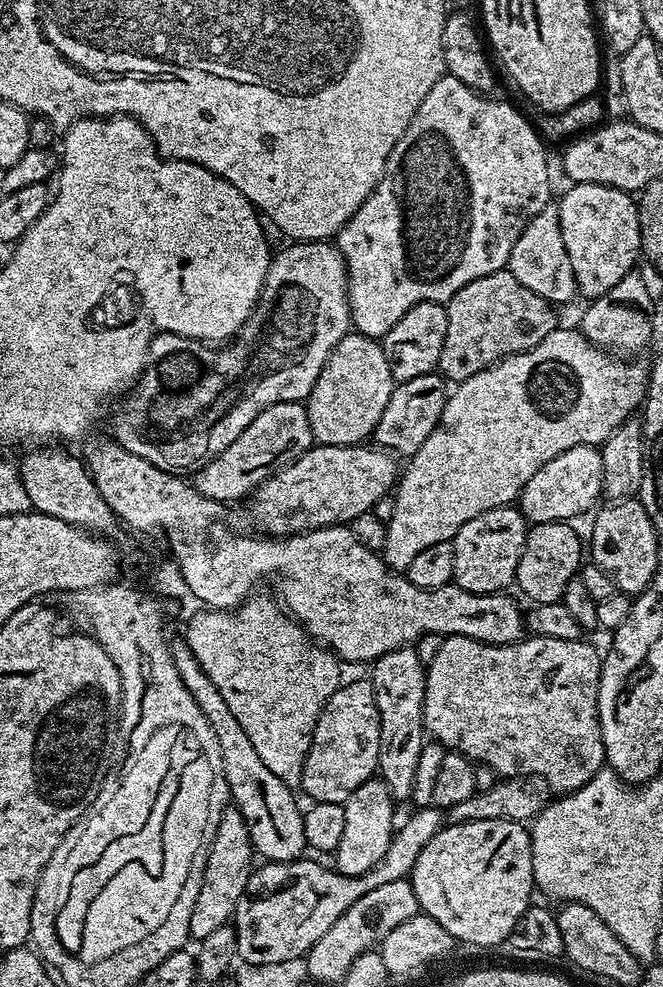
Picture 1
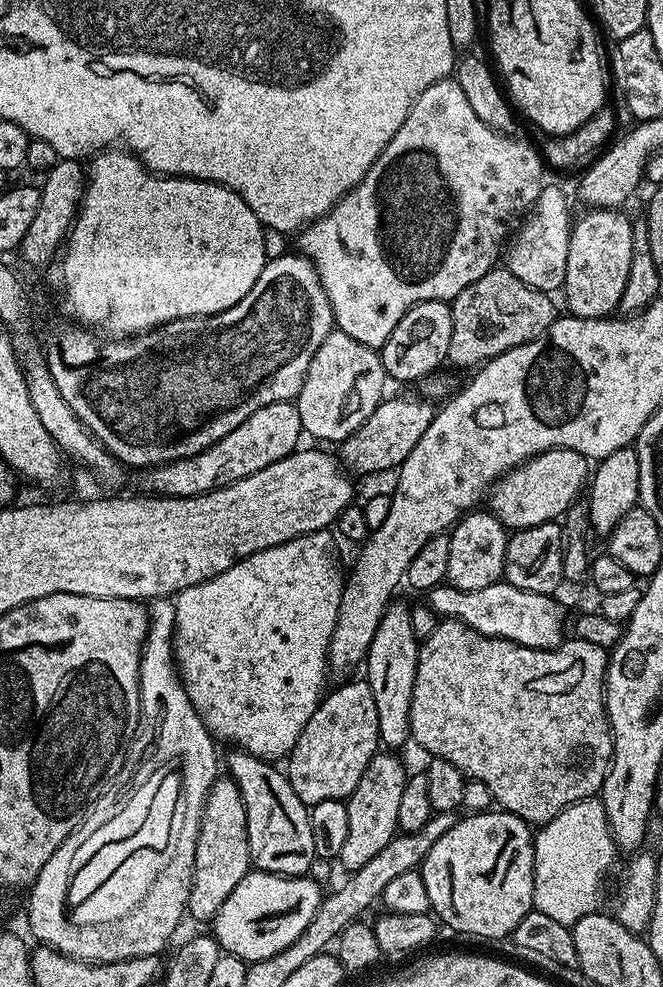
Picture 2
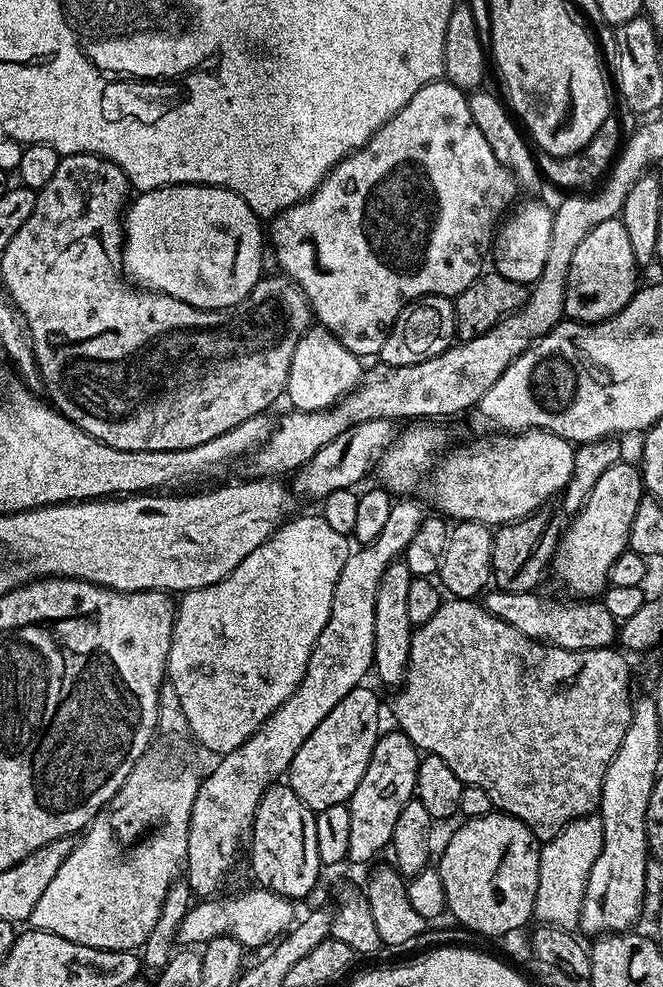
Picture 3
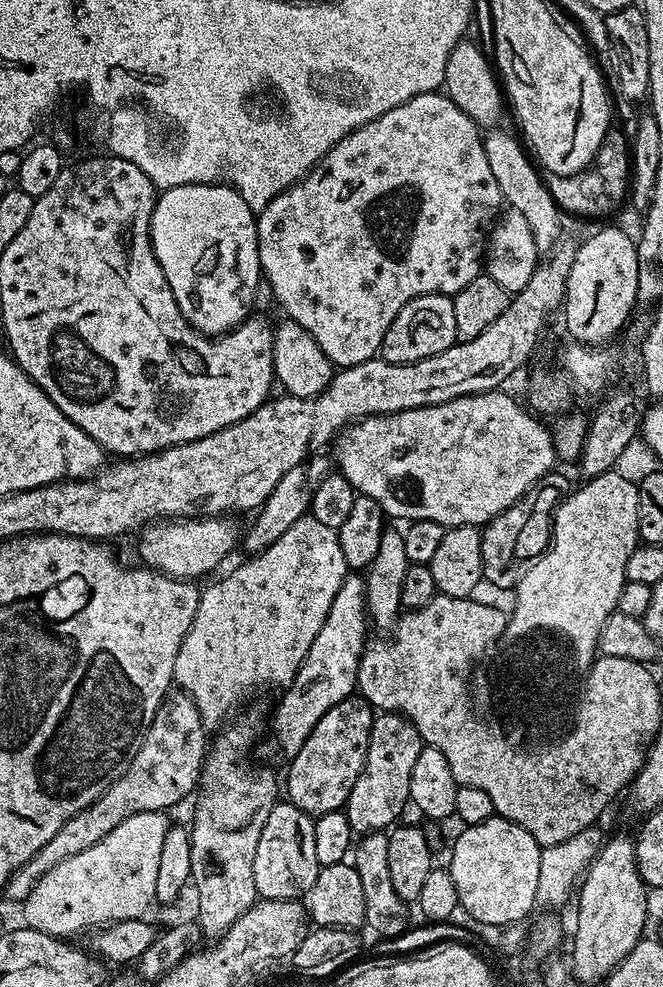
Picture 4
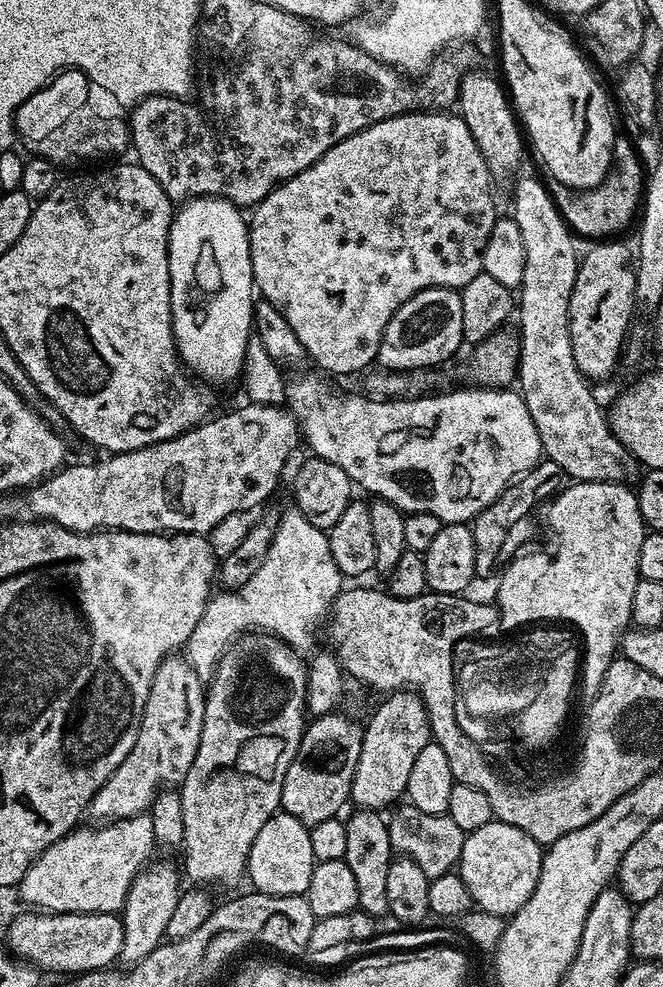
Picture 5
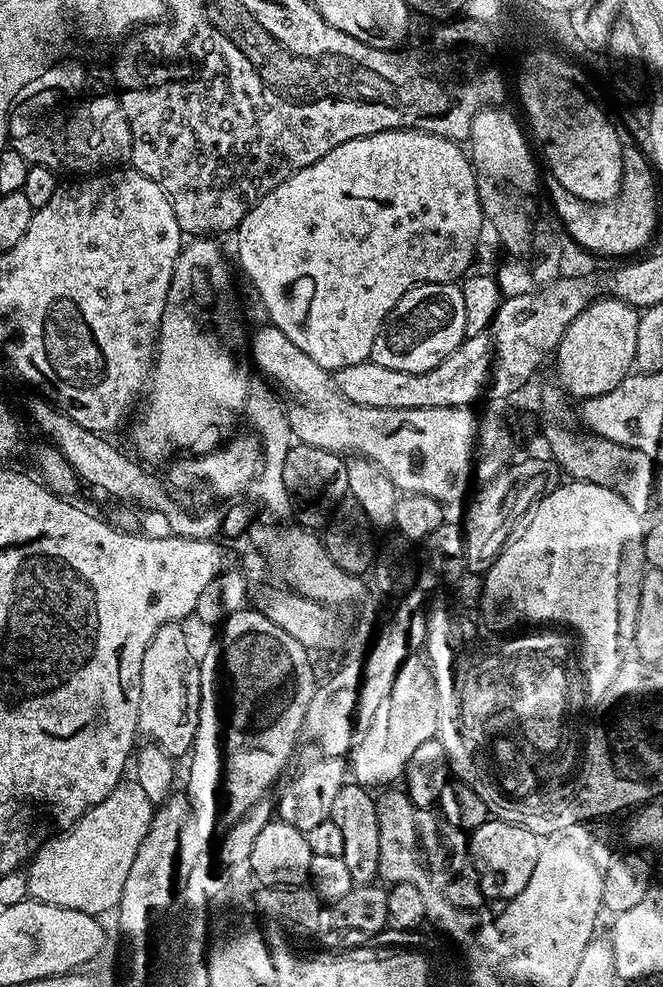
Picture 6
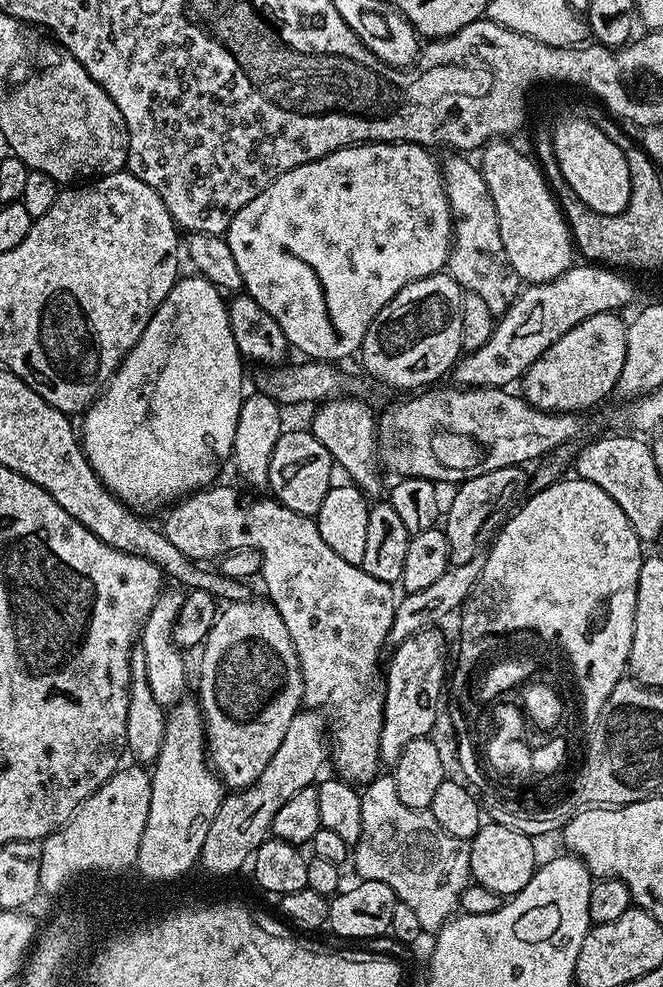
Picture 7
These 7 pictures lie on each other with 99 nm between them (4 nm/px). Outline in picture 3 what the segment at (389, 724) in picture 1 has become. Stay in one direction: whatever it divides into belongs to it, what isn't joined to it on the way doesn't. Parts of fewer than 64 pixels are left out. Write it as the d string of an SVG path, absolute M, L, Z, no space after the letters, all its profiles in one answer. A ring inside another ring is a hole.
M403 559L390 562L382 573L382 582L378 582L378 598L374 598L374 658L372 667L374 676L384 684L399 686L404 682L404 675L408 673L408 659L410 658L410 642L414 625L410 622L410 582L412 581L410 566L404 564Z

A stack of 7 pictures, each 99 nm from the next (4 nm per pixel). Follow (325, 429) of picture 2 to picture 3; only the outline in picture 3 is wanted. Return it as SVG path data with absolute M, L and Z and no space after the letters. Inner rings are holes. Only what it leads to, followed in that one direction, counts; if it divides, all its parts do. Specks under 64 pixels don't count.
M310 326L300 335L298 346L294 346L294 359L290 362L286 400L297 412L321 412L333 408L343 396L349 396L360 384L366 368L361 357L356 356L330 330Z

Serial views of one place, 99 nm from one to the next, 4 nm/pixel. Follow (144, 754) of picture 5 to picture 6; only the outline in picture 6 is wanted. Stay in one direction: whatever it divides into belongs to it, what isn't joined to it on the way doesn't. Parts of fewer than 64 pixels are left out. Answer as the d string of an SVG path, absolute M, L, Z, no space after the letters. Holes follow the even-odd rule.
M180 622L163 624L154 638L150 638L150 646L146 646L146 655L142 658L138 732L145 741L156 744L173 758L184 758L191 753L200 709L200 666L197 657L192 657L184 627Z

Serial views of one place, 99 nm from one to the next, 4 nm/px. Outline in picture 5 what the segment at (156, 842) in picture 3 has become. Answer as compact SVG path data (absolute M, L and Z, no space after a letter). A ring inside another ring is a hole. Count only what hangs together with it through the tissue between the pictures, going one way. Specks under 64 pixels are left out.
M144 816L119 824L87 826L54 842L26 870L18 889L25 905L45 912L115 912L123 909L136 875L149 863L152 848L140 840L146 834Z

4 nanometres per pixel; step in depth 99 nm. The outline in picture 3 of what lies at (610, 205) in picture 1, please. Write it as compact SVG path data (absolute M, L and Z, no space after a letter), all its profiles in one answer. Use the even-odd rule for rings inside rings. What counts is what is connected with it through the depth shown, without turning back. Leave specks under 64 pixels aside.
M619 218L594 226L594 230L590 230L578 245L578 250L574 250L574 258L570 262L570 274L564 287L565 317L579 324L597 324L618 314L638 291L636 271L638 265L634 250L630 250L626 226L622 226Z

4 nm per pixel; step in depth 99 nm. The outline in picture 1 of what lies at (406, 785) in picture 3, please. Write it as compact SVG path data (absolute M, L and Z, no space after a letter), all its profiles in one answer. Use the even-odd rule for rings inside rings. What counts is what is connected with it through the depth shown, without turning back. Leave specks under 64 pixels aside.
M379 778L362 782L362 786L358 786L358 790L354 790L354 794L350 794L343 805L346 822L342 825L342 842L338 842L334 853L334 867L343 876L366 874L366 870L382 862L382 854L386 854L386 850L392 845L392 833L397 823L397 805L386 782Z

